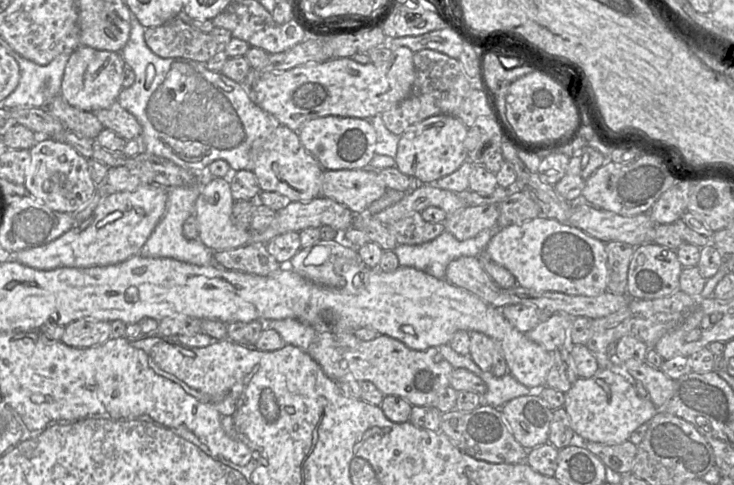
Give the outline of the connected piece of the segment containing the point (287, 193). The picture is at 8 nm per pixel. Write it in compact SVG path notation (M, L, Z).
M280 124L266 137L255 140L251 147L253 172L262 191L277 192L292 202L307 202L321 196L324 169L302 145L299 132Z

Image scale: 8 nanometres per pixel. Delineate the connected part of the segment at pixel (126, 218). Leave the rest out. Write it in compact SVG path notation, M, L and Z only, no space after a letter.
M155 183L132 191L106 194L93 213L55 240L20 250L11 258L31 268L51 270L61 267L86 268L117 264L138 254L167 209L168 188Z

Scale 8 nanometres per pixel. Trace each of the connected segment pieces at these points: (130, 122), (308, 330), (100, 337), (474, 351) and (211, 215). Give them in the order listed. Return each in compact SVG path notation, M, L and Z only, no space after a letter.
M117 101L107 108L92 112L105 128L111 129L126 141L141 138L142 126L136 117Z
M286 318L279 320L260 320L264 329L275 330L287 345L293 345L306 351L317 334L311 325L299 320Z
M79 319L65 326L61 342L74 348L90 348L110 339L110 323Z
M481 332L470 333L470 356L479 368L495 377L507 374L508 366L501 343Z
M208 177L194 208L198 220L198 239L213 251L234 249L246 245L251 240L252 231L237 227L232 220L232 208L235 200L232 196L229 177Z

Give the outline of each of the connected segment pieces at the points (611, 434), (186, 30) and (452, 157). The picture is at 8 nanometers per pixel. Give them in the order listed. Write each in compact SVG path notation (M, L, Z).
M600 368L590 378L579 378L565 393L564 408L571 427L583 441L608 445L621 444L642 424L651 420L659 410L650 400L638 395L623 373Z
M180 18L145 28L144 39L159 57L186 58L201 63L206 63L221 48L212 34L203 33Z
M435 115L409 126L399 136L396 167L418 184L434 184L467 161L467 131L465 124L453 115Z

